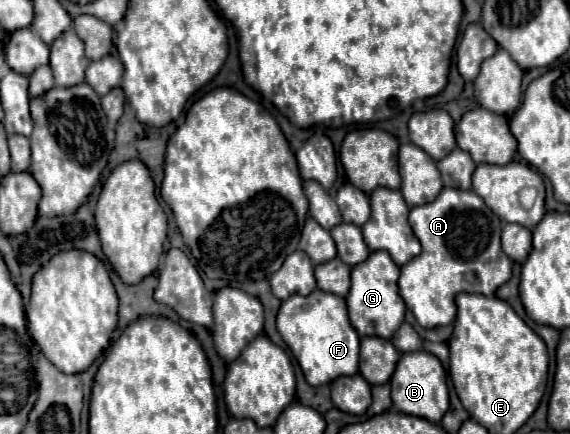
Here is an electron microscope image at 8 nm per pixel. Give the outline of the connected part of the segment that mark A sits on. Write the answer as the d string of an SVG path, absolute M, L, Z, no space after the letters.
M443 187L435 201L427 205L417 205L409 211L409 223L413 227L415 237L421 241L423 251L407 261L401 267L399 275L399 293L407 305L407 309L415 315L421 327L439 327L449 325L455 319L455 295L457 293L481 293L493 295L497 287L501 287L511 277L511 259L501 249L501 219L483 203L483 199L475 191L451 189Z

